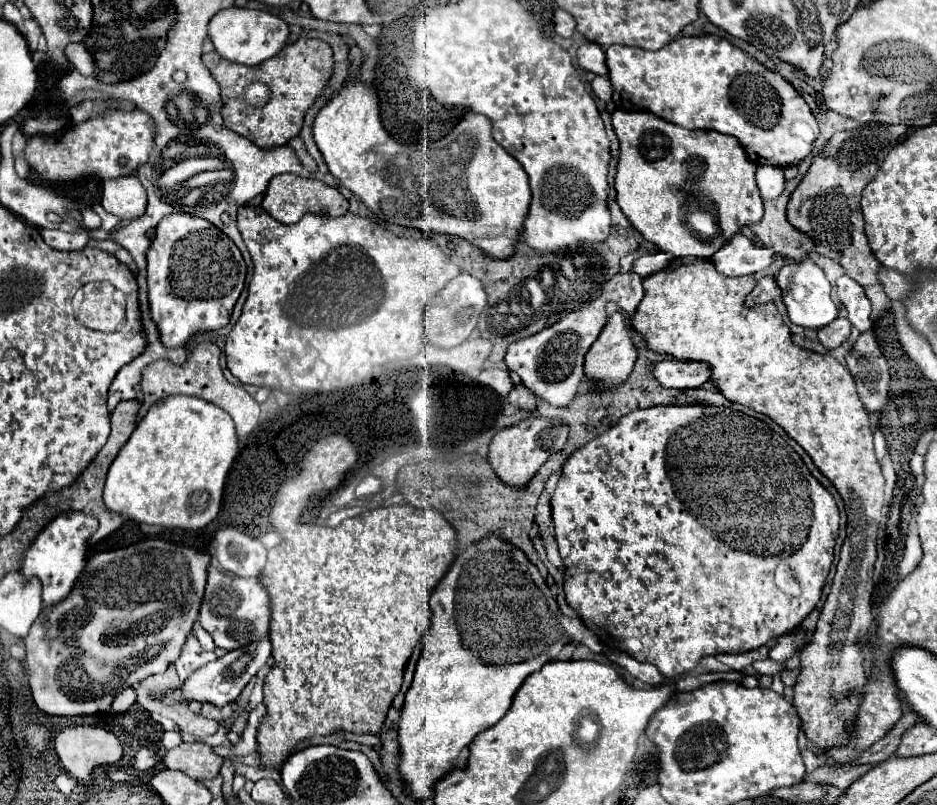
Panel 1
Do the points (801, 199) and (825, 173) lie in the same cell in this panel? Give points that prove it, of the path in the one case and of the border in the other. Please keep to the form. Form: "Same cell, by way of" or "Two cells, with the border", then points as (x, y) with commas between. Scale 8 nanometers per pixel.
Same cell, by way of (813, 187)

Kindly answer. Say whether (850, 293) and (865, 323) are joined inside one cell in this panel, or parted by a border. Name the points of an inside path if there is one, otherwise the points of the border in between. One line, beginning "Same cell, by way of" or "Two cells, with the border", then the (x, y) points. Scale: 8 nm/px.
Same cell, by way of (854, 318), (861, 323)

